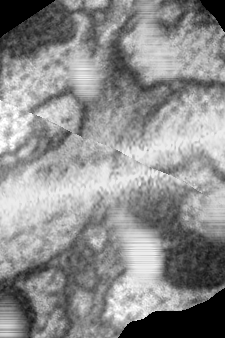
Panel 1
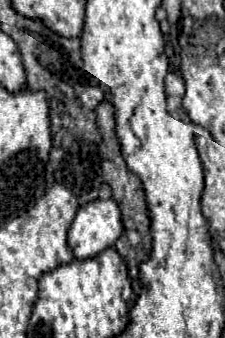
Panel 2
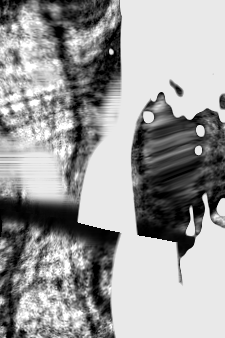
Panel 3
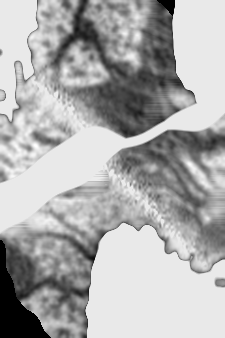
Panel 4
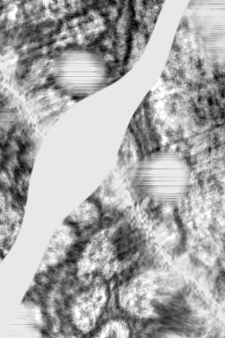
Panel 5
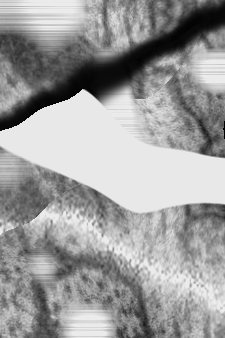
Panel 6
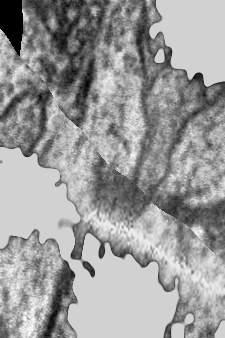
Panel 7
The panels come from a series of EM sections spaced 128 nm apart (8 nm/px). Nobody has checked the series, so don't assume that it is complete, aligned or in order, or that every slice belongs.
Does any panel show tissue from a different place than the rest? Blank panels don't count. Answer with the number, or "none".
5

